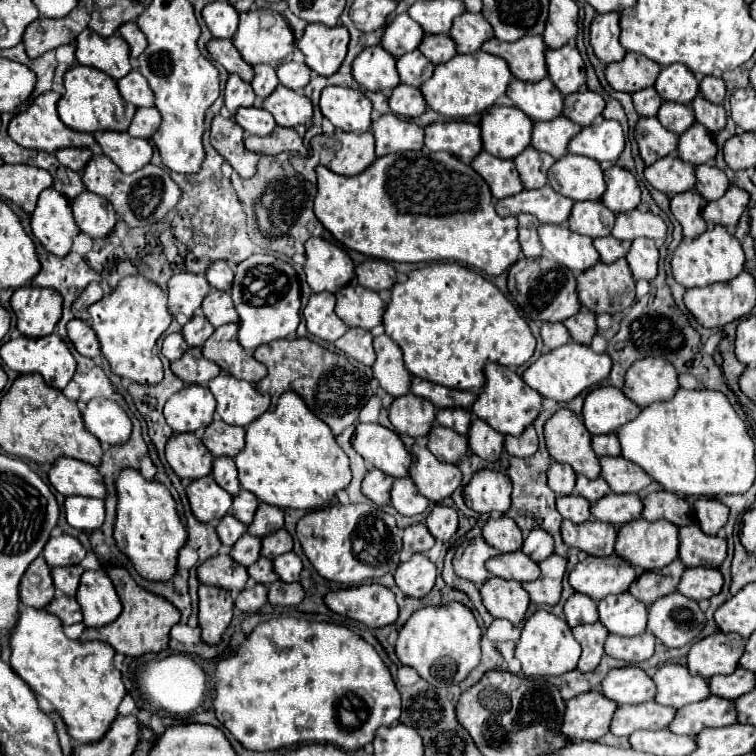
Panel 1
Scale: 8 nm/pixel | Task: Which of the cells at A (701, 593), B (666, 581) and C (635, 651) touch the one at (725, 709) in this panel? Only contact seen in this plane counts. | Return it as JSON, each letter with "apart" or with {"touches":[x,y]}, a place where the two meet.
{"A":"apart","B":"apart","C":"apart"}

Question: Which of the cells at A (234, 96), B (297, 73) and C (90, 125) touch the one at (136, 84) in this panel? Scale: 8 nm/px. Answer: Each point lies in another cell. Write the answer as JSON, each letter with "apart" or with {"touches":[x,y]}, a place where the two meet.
{"A":"apart","B":"apart","C":{"touches":[123,97]}}

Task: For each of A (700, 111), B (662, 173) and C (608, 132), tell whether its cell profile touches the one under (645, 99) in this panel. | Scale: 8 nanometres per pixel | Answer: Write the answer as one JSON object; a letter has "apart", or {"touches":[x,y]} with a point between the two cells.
{"A":"apart","B":"apart","C":"apart"}

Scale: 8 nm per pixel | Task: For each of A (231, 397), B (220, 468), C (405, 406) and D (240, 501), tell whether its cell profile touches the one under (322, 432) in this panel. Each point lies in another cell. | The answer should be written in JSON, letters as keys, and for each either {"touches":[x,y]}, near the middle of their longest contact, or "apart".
{"A":{"touches":[255,419]},"B":{"touches":[237,473]},"C":"apart","D":{"touches":[252,493]}}

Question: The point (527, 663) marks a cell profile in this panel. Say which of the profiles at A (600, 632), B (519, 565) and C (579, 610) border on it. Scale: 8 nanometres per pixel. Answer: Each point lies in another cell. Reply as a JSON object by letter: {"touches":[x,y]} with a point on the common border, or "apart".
{"A":{"touches":[579,644]},"B":"apart","C":{"touches":[566,622]}}

